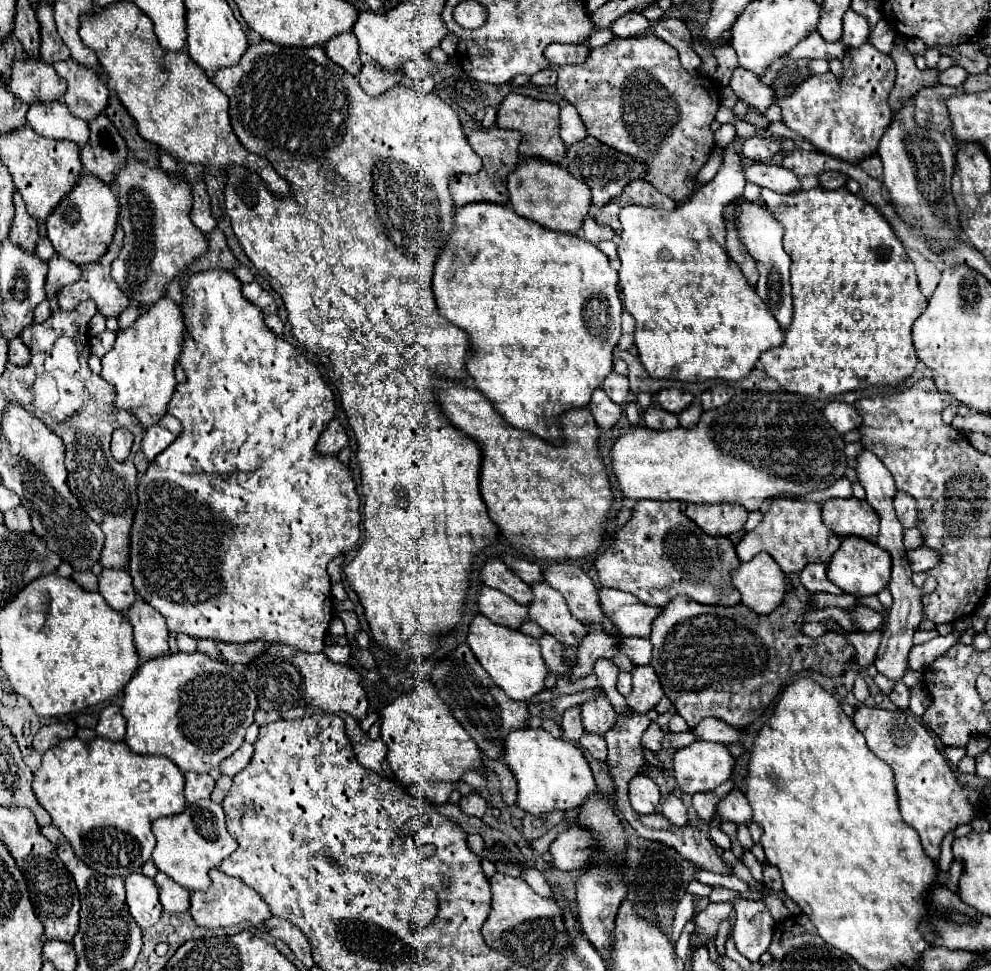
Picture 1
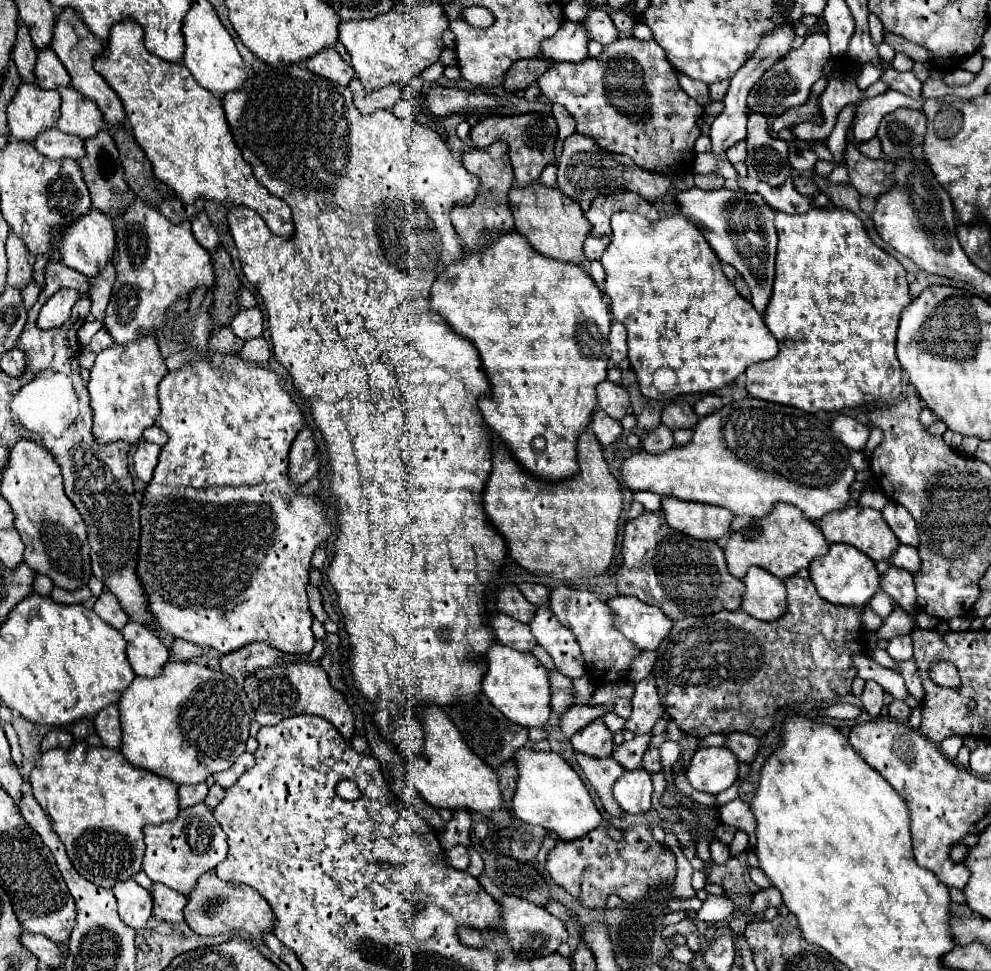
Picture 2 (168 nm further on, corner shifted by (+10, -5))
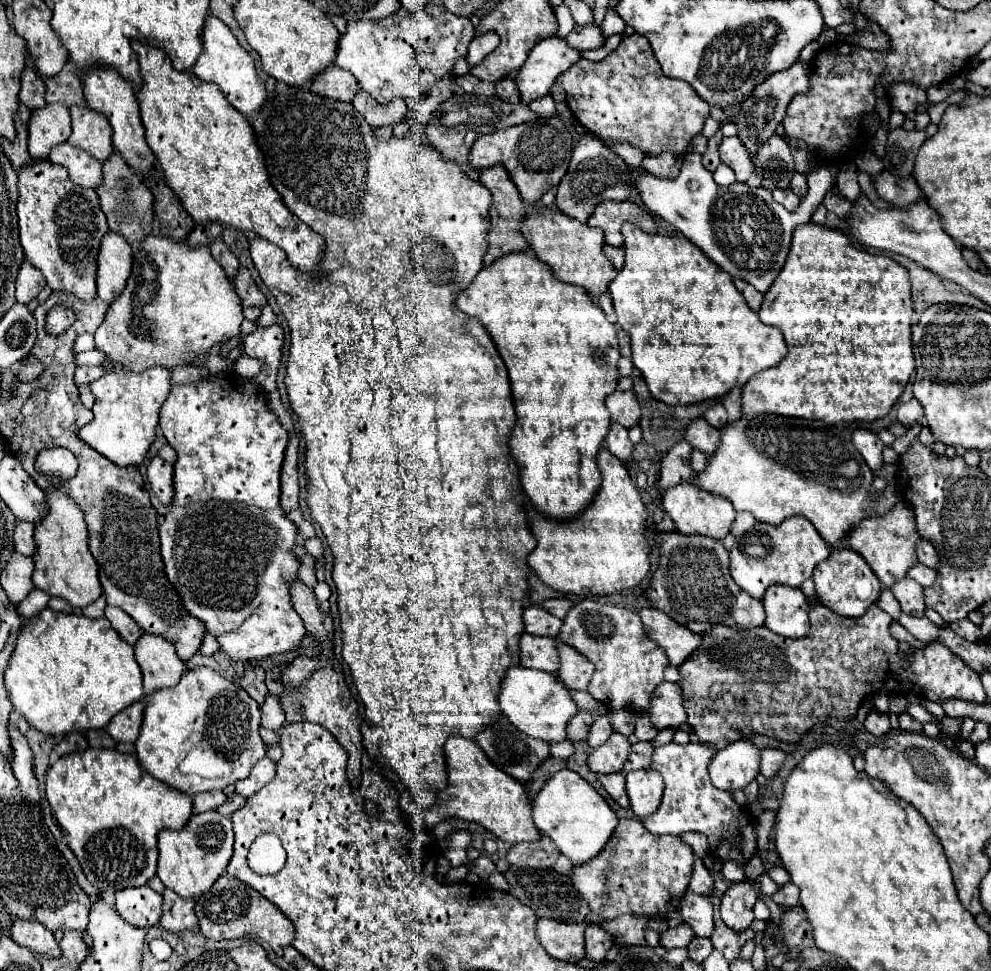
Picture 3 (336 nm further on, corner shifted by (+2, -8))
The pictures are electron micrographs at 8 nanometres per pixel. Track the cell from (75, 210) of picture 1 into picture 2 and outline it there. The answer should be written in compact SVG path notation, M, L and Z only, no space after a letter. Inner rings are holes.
M93 209L89 215L81 217L69 229L65 229L65 233L61 233L57 237L57 245L61 251L63 265L83 273L85 277L95 277L113 259L113 253L115 253L113 221L111 221L111 217L97 213L97 209Z

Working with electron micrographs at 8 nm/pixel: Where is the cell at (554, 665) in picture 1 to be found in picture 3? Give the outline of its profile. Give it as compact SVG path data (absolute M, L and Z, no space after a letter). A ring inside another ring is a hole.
M579 710L567 724L567 738L569 740L585 740L589 724L593 724L593 714L589 710Z

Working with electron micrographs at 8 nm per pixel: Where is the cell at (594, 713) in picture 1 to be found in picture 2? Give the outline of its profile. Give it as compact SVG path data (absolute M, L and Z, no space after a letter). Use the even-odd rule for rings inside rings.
M593 721L579 733L571 737L573 749L589 757L611 757L613 751L613 733L605 727L603 721Z

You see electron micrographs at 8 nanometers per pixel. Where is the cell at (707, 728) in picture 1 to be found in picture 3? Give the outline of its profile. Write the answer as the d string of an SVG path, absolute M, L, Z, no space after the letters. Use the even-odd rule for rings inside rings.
M763 748L761 750L761 774L765 778L771 778L783 766L783 760L785 760L785 752L777 748Z

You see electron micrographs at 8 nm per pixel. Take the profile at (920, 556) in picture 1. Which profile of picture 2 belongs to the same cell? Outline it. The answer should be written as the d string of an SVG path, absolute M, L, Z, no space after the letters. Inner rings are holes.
M889 567L887 573L881 575L881 591L885 591L887 595L893 597L893 601L905 609L907 613L915 613L917 605L917 593L915 593L915 583L913 583L913 575L909 575L909 571L905 569L897 569L897 567Z

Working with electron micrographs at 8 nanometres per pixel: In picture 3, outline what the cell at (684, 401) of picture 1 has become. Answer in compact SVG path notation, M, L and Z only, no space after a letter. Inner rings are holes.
M695 418L685 428L685 440L693 448L697 448L705 454L713 454L713 448L717 448L717 438L719 436L721 436L719 428L713 428L711 424L707 424L705 418Z

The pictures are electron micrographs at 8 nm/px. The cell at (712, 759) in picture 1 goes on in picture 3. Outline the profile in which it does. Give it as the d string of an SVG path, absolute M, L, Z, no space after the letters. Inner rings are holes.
M737 740L719 750L711 764L709 776L719 790L741 790L759 774L759 748L749 740Z

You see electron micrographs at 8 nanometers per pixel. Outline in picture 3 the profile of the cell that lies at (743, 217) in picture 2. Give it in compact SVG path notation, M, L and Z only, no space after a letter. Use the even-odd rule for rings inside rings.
M693 152L685 154L681 172L675 180L663 180L645 174L635 184L643 204L651 214L673 224L683 236L693 240L693 244L707 252L707 256L733 278L741 278L765 294L785 264L793 228L811 220L811 214L823 202L827 190L835 186L837 174L837 164L817 164L807 176L809 192L795 212L781 208L781 204L777 204L771 192L765 188L755 188L741 182L719 186L713 180L713 174L703 168L701 154Z

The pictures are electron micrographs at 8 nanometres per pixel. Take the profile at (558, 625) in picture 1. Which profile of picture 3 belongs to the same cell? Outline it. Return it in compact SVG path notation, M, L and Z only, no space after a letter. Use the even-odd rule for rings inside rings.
M557 638L557 652L559 652L559 660L561 660L561 666L559 666L559 678L567 684L567 688L573 688L573 690L587 690L587 684L595 672L593 664L581 654L577 652L573 646L567 646L563 644L559 638Z

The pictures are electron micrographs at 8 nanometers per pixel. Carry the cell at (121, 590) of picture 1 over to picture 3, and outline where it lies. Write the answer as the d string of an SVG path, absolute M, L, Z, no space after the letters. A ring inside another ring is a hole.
M107 606L105 618L109 618L113 630L119 632L119 636L129 644L135 644L137 638L143 634L143 630L137 626L137 622L117 606Z

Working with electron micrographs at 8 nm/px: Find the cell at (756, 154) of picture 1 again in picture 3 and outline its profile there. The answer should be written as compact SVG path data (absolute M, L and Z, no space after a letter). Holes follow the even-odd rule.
M737 136L723 138L719 152L721 152L721 160L735 170L737 182L747 182L747 178L753 174L753 158L747 146L741 140L737 140Z

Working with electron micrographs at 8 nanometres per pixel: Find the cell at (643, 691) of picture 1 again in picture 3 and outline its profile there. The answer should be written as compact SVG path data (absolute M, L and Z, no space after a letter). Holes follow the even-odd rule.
M661 682L653 690L647 714L649 714L655 730L681 726L687 720L687 714L683 708L679 686L671 684L671 682Z

